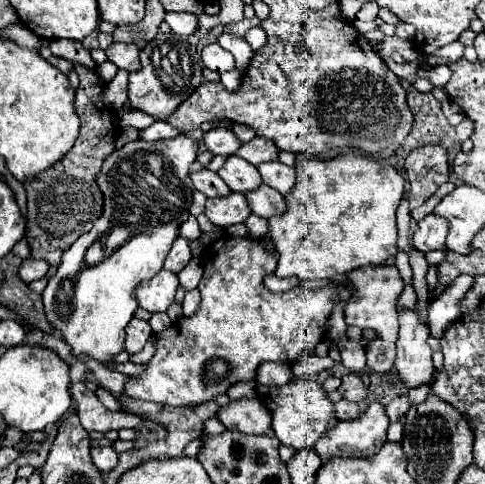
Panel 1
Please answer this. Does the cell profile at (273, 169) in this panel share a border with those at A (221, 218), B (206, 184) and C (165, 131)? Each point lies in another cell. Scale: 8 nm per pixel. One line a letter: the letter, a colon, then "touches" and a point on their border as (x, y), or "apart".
A: apart
B: apart
C: apart

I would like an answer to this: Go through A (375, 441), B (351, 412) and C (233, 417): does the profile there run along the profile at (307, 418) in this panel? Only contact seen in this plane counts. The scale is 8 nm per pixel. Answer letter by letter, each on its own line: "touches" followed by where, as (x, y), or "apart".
A: touches (325, 436)
B: touches (336, 413)
C: touches (268, 410)

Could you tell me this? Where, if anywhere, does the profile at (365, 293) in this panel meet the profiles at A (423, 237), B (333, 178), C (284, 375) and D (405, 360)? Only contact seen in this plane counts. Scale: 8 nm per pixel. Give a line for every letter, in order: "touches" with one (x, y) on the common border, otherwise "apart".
A: apart
B: touches (365, 266)
C: apart
D: touches (398, 326)

